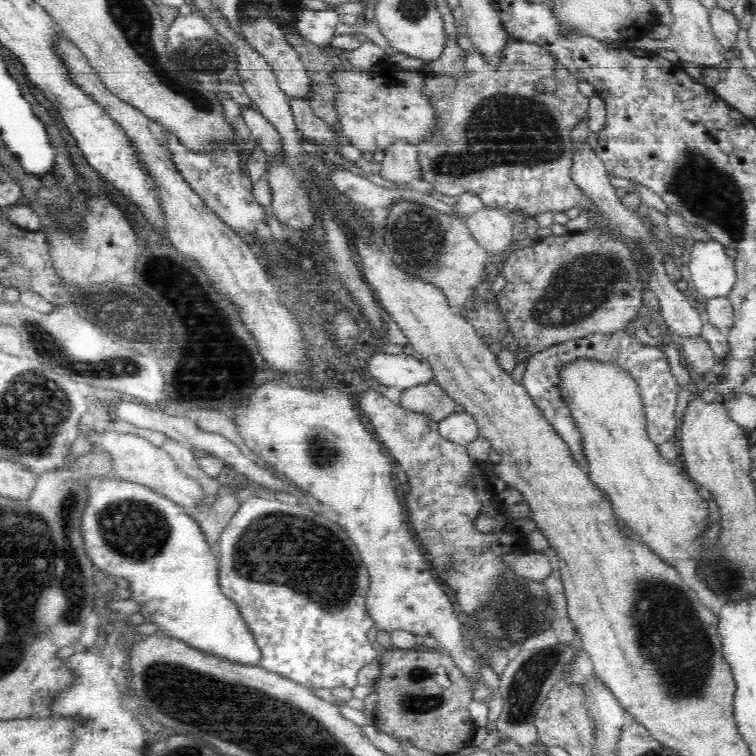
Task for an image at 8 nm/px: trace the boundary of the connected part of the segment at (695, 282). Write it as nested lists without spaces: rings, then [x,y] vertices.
[[[717,240],[691,242],[690,262],[685,271],[692,289],[707,300],[726,297],[737,282],[735,260],[730,258],[727,248]]]

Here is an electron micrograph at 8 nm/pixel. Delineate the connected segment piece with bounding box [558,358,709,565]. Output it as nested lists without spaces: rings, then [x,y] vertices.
[[[574,360],[558,371],[562,400],[568,405],[572,419],[578,425],[585,458],[584,469],[589,479],[608,497],[612,511],[634,529],[640,540],[668,565],[676,560],[698,560],[702,542],[694,544],[696,532],[706,530],[707,501],[697,493],[698,485],[671,461],[658,452],[656,443],[648,437],[644,403],[640,400],[640,387],[632,375],[616,364],[603,364],[596,360]]]

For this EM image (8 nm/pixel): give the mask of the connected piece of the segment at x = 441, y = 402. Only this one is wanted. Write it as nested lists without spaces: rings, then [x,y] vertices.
[[[428,381],[402,391],[400,405],[407,410],[426,415],[436,423],[456,412],[458,403],[436,382]]]

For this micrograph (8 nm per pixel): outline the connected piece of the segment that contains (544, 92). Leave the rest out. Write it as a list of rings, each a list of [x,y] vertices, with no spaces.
[[[509,37],[502,49],[500,58],[496,64],[490,63],[488,58],[474,48],[465,50],[464,55],[465,75],[463,77],[450,77],[450,75],[432,75],[424,80],[423,94],[430,98],[431,103],[436,111],[436,126],[434,126],[434,134],[426,140],[420,142],[416,147],[418,149],[418,162],[420,163],[420,176],[426,182],[432,184],[434,192],[440,197],[447,200],[454,200],[464,192],[473,192],[477,194],[484,207],[504,208],[510,214],[517,213],[522,217],[534,217],[546,211],[562,212],[567,211],[573,206],[582,206],[582,208],[590,208],[594,206],[590,202],[590,197],[586,198],[584,193],[576,184],[573,183],[571,177],[572,165],[574,164],[574,148],[570,141],[570,134],[581,118],[585,118],[588,114],[589,99],[583,96],[578,89],[578,78],[576,78],[558,59],[549,53],[545,48],[529,42],[519,41]]]

